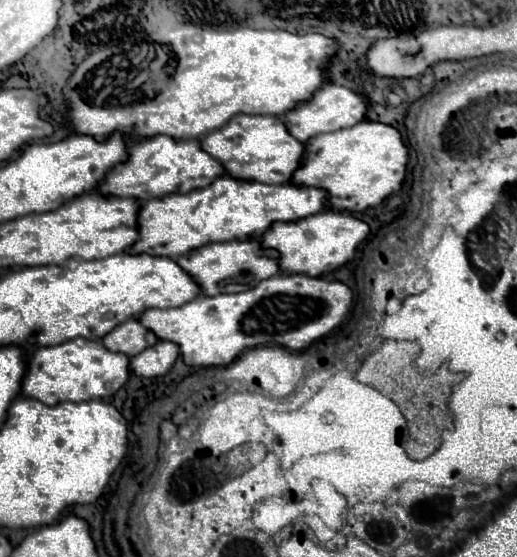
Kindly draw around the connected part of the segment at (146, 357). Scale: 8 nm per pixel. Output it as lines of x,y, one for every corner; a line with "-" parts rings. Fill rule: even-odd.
159,340
155,346
149,346
141,354
131,358
131,368
137,376
155,378
169,372
173,362
179,356
179,346
175,342

